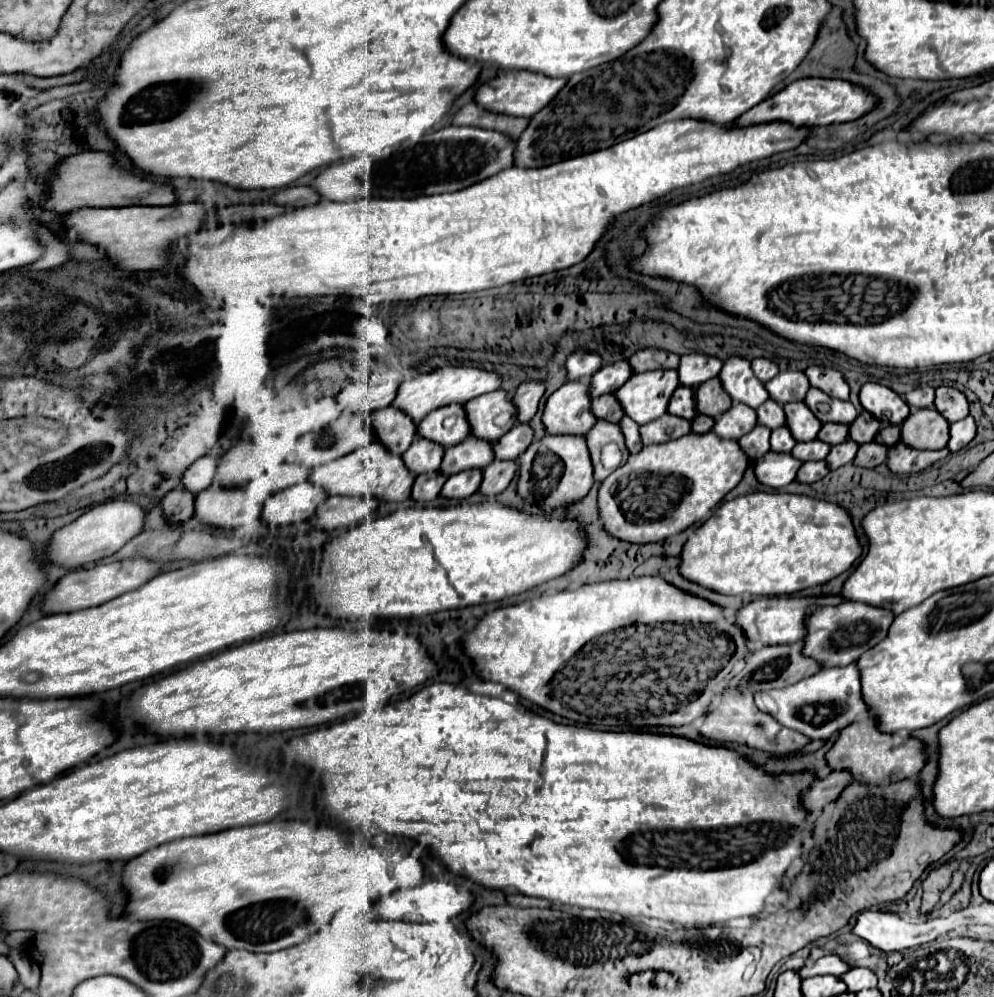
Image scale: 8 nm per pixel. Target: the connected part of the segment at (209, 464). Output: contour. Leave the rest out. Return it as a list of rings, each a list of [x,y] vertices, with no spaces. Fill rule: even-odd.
[[[201,457],[201,459],[197,459],[191,467],[189,467],[189,471],[185,471],[183,473],[183,477],[181,477],[181,487],[183,489],[187,489],[187,491],[191,491],[193,495],[197,495],[199,491],[203,491],[203,489],[207,489],[211,483],[213,483],[213,475],[215,475],[215,459],[211,459],[211,457]]]

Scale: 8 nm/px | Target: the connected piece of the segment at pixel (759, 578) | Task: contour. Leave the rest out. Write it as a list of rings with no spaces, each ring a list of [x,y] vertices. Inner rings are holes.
[[[749,493],[717,505],[713,515],[691,533],[679,555],[679,573],[685,579],[721,595],[749,593],[775,597],[823,585],[847,571],[859,555],[861,545],[855,537],[851,517],[843,507],[811,499],[807,495]]]

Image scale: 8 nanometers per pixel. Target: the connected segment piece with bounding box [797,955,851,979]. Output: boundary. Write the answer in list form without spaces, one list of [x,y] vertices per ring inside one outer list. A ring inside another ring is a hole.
[[[825,955],[825,957],[797,969],[797,975],[801,979],[813,977],[813,975],[835,975],[837,977],[837,975],[843,975],[847,969],[851,969],[851,967],[847,963],[843,963],[837,955]]]

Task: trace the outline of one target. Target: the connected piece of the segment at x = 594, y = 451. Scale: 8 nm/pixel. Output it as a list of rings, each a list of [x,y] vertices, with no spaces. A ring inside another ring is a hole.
[[[597,421],[593,425],[593,429],[587,433],[587,447],[589,447],[589,455],[591,455],[591,461],[593,461],[593,469],[595,469],[595,481],[603,481],[611,473],[609,469],[605,469],[601,465],[601,447],[607,445],[607,443],[617,443],[621,447],[623,455],[625,457],[629,455],[627,449],[625,449],[625,441],[623,441],[619,425]]]

